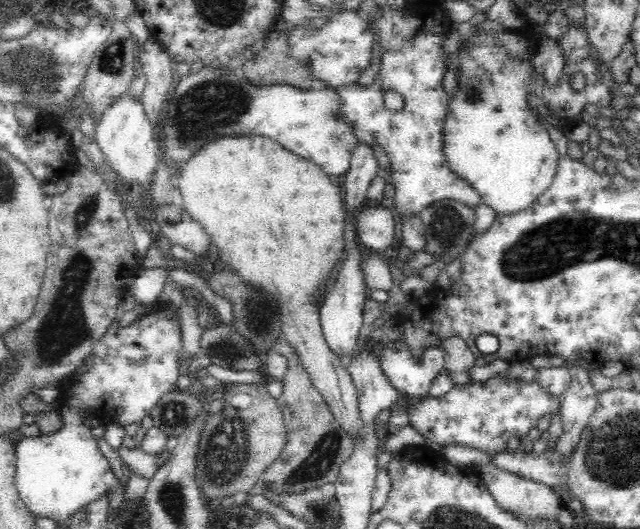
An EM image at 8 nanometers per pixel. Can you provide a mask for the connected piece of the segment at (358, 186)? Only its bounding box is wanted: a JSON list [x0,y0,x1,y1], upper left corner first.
[342,142,378,212]

